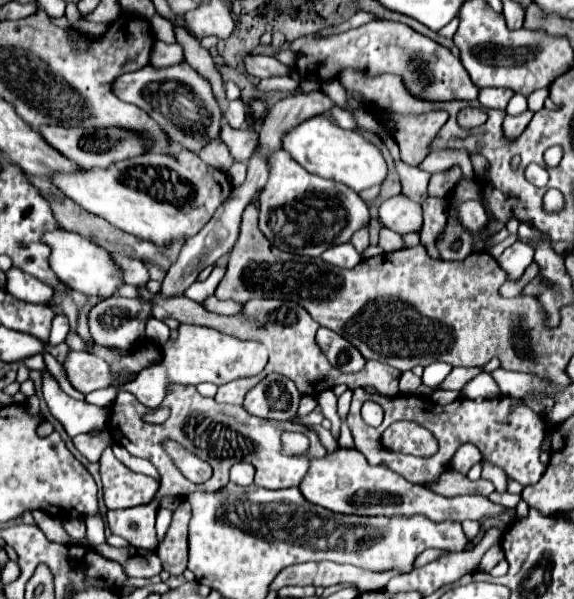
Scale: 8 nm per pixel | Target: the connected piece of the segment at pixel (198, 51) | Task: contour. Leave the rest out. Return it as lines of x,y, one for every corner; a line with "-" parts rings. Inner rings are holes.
174,27
174,31
176,31
176,41
178,41
178,43
182,45
182,49
184,49
186,61
188,61
202,77
206,77
206,79
212,83
212,91
214,91
214,95
216,95
216,99
218,99
218,103
220,103
220,109
226,111
228,101
226,101
224,81
216,64
212,61
210,53
208,53
208,49
204,49
204,47
202,47
192,35
188,35
182,27

